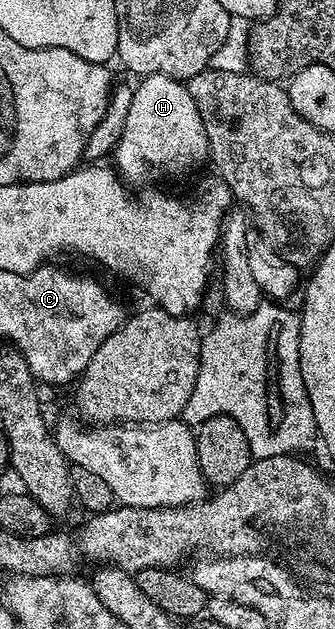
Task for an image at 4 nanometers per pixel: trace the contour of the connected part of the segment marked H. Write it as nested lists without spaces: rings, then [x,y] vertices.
[[[148,73],[140,81],[143,82],[133,88],[133,103],[129,103],[125,131],[121,131],[121,139],[113,154],[114,168],[120,178],[131,187],[143,187],[148,183],[158,182],[155,181],[158,177],[171,177],[174,173],[183,173],[202,161],[206,162],[209,157],[205,123],[201,123],[201,111],[197,111],[197,103],[193,103],[193,95],[187,90],[186,84],[176,77],[166,77],[160,73]]]

